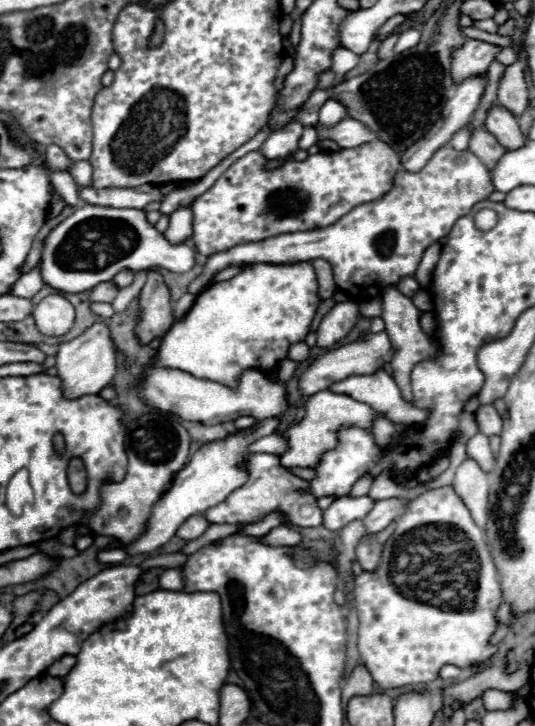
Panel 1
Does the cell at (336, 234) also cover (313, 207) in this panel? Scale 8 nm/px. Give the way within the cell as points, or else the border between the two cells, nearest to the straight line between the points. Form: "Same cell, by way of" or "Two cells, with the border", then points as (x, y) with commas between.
Two cells, with the border (268, 238), (290, 232), (312, 231), (316, 228), (331, 226), (342, 216), (348, 215), (348, 212), (351, 212), (356, 206), (379, 200)

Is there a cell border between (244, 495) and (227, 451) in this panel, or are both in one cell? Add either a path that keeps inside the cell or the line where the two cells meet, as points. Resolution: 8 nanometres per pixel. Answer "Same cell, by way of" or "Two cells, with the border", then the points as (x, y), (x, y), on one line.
Two cells, with the border (203, 514), (208, 508), (223, 502), (233, 491), (236, 491), (236, 488), (240, 488), (248, 479), (246, 469), (240, 466), (247, 453)

